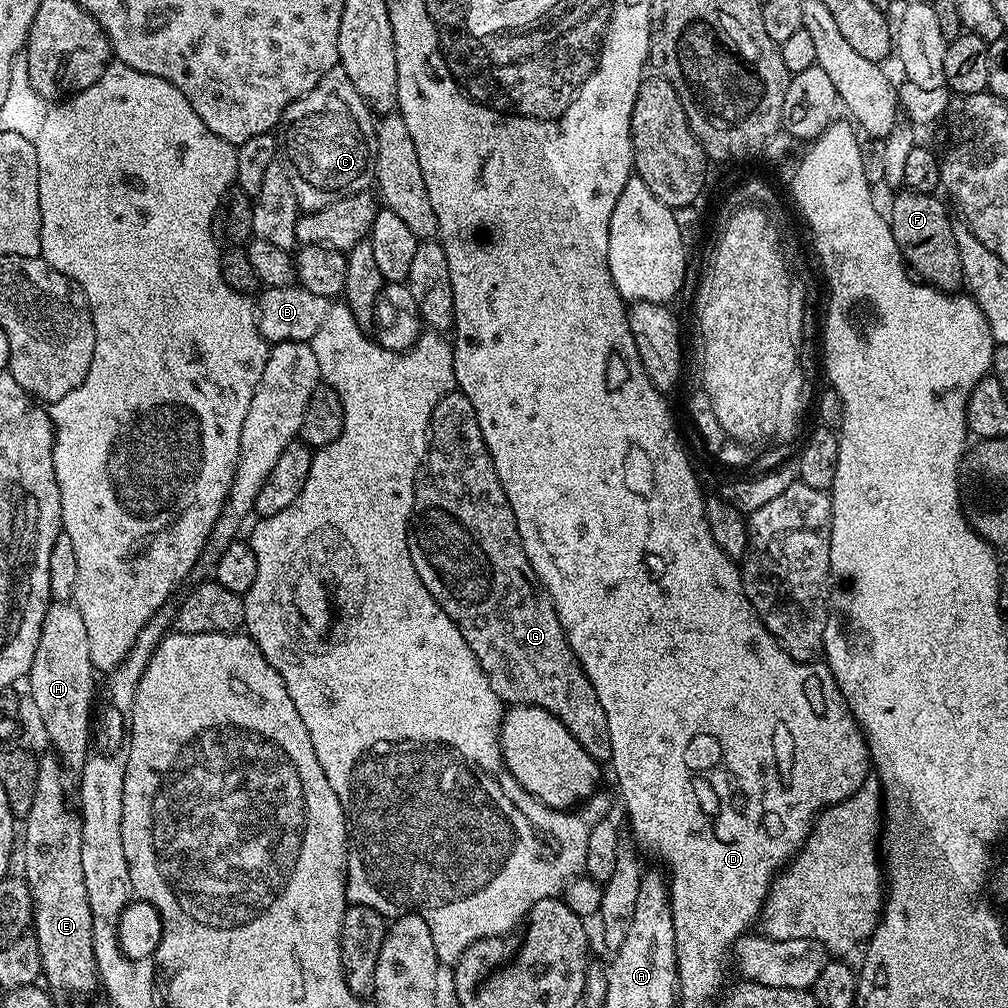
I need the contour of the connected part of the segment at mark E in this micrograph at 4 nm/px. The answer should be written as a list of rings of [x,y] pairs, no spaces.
[[[55,755],[39,757],[38,782],[34,786],[34,806],[30,806],[30,814],[22,820],[22,840],[24,836],[22,876],[27,880],[28,889],[32,895],[32,924],[41,954],[42,976],[44,980],[48,979],[47,987],[57,988],[60,992],[73,992],[76,996],[84,996],[87,992],[97,991],[98,977],[92,945],[90,898],[86,898],[86,882],[82,878],[80,818],[73,809],[72,812],[68,809],[68,796],[64,793],[64,776],[66,777],[65,769]]]

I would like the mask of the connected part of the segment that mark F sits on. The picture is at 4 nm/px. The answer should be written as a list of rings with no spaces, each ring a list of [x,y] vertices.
[[[900,191],[904,192],[898,193],[892,200],[890,223],[892,236],[896,239],[905,265],[923,283],[931,284],[941,292],[959,293],[964,288],[962,258],[958,254],[954,220],[948,217],[947,206],[939,200],[939,195],[930,192]]]

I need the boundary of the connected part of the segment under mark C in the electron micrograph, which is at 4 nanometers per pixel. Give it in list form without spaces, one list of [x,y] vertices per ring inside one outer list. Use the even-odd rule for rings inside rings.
[[[343,68],[328,71],[302,98],[295,100],[282,114],[278,125],[278,160],[294,186],[296,203],[304,212],[316,212],[352,192],[365,191],[376,175],[376,120],[368,103],[354,90]]]

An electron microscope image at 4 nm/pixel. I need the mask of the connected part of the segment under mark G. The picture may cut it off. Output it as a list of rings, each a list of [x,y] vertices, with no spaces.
[[[458,390],[445,391],[434,406],[434,414],[428,427],[428,451],[424,453],[424,462],[420,465],[420,471],[416,478],[413,512],[408,530],[408,544],[412,565],[418,574],[418,578],[426,586],[426,590],[430,590],[433,598],[440,603],[440,609],[460,627],[462,638],[476,656],[481,670],[484,671],[490,682],[490,690],[494,690],[496,697],[508,706],[533,704],[550,714],[554,714],[564,723],[566,730],[570,730],[570,734],[574,734],[574,738],[578,738],[580,745],[597,762],[611,761],[610,730],[606,722],[606,710],[602,710],[602,702],[598,702],[598,694],[594,694],[594,686],[590,682],[590,678],[586,678],[574,650],[568,645],[568,639],[558,622],[558,614],[554,610],[552,600],[548,597],[548,593],[540,587],[536,575],[532,573],[530,558],[526,558],[526,550],[522,546],[522,538],[518,534],[514,510],[510,510],[510,502],[502,490],[502,482],[498,482],[498,474],[494,470],[494,462],[490,458],[486,442],[482,438],[482,430],[478,426],[474,406],[470,406],[470,398],[466,398]]]

